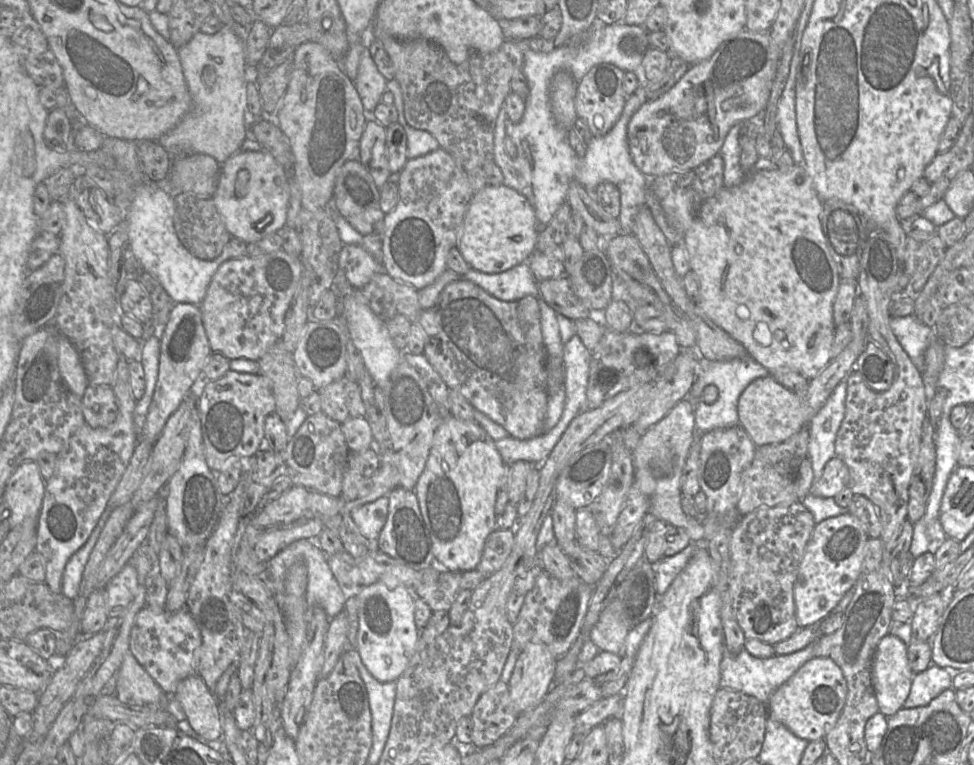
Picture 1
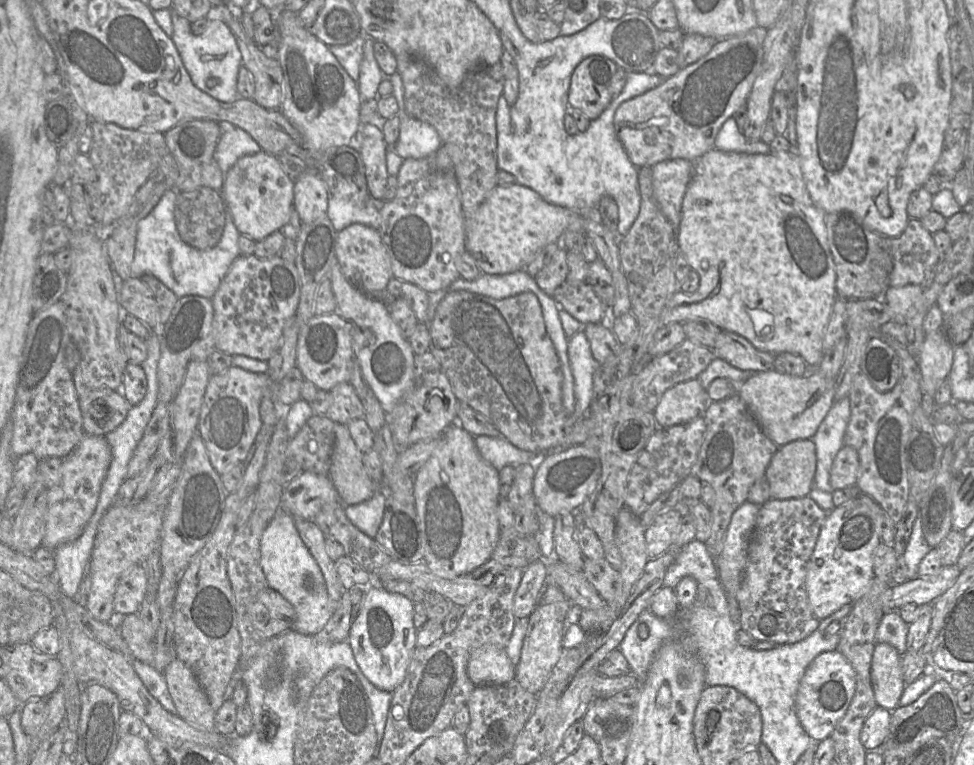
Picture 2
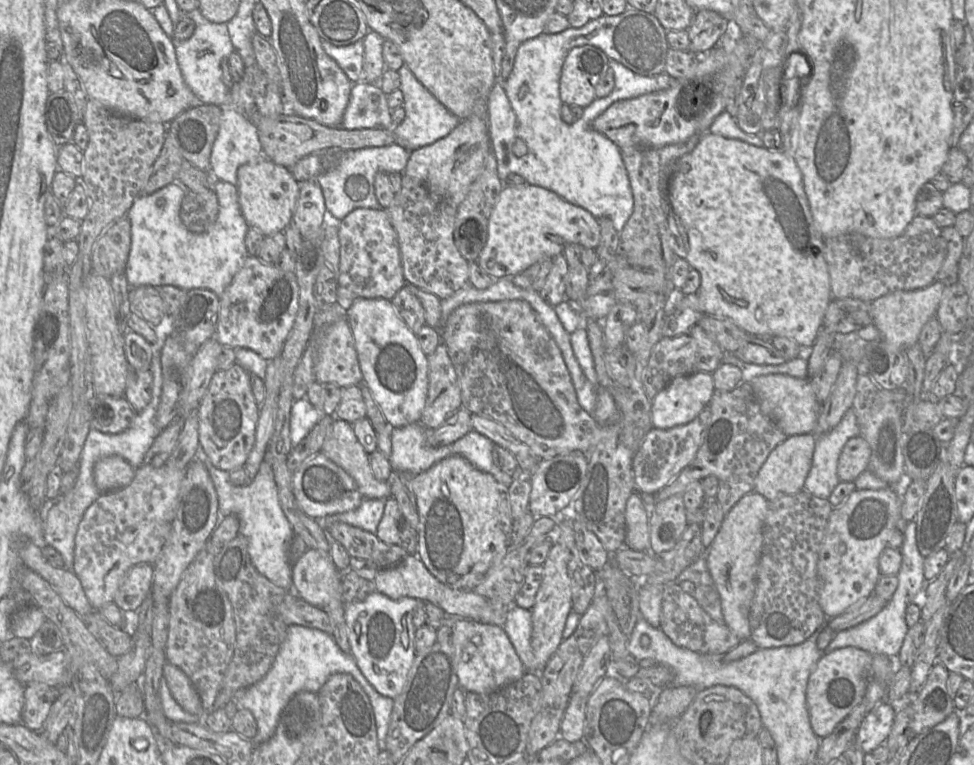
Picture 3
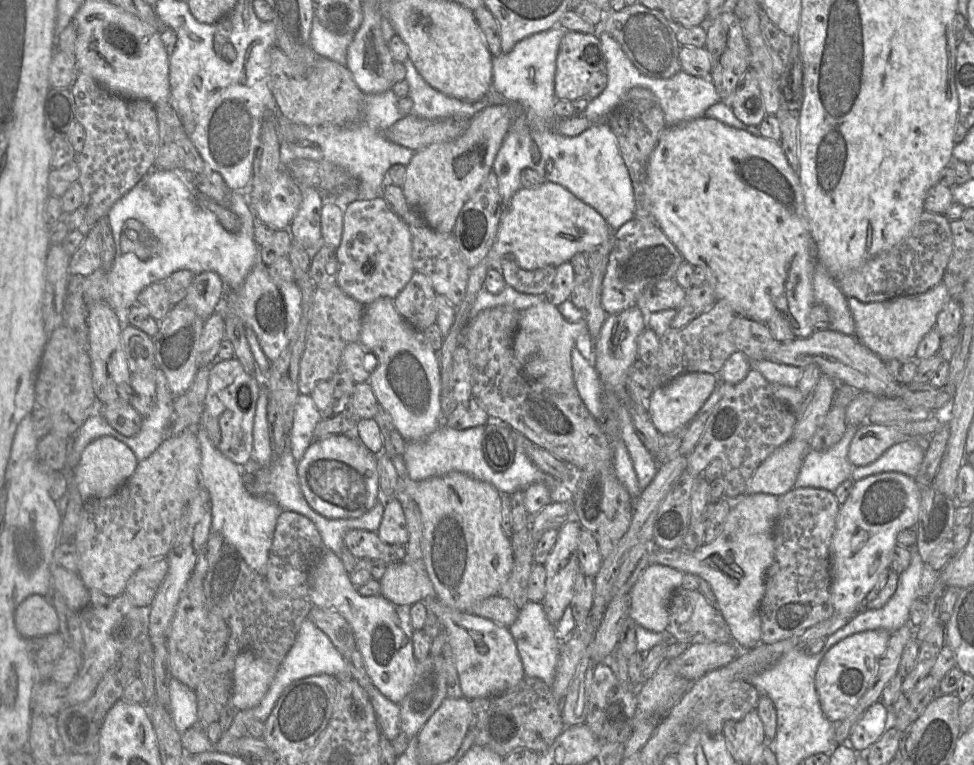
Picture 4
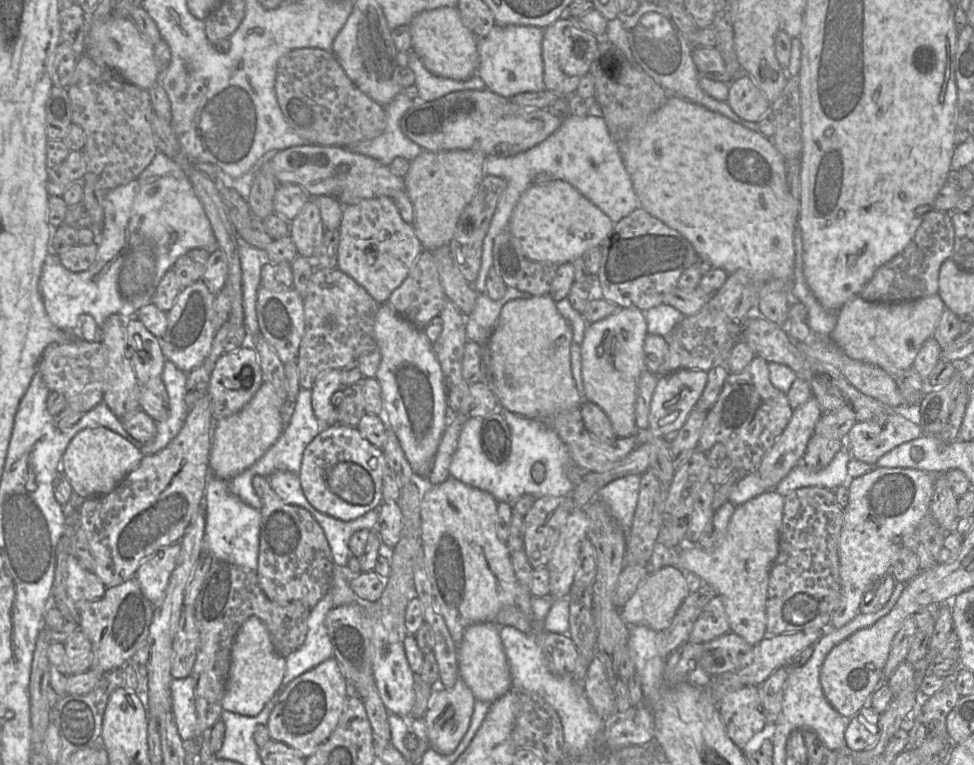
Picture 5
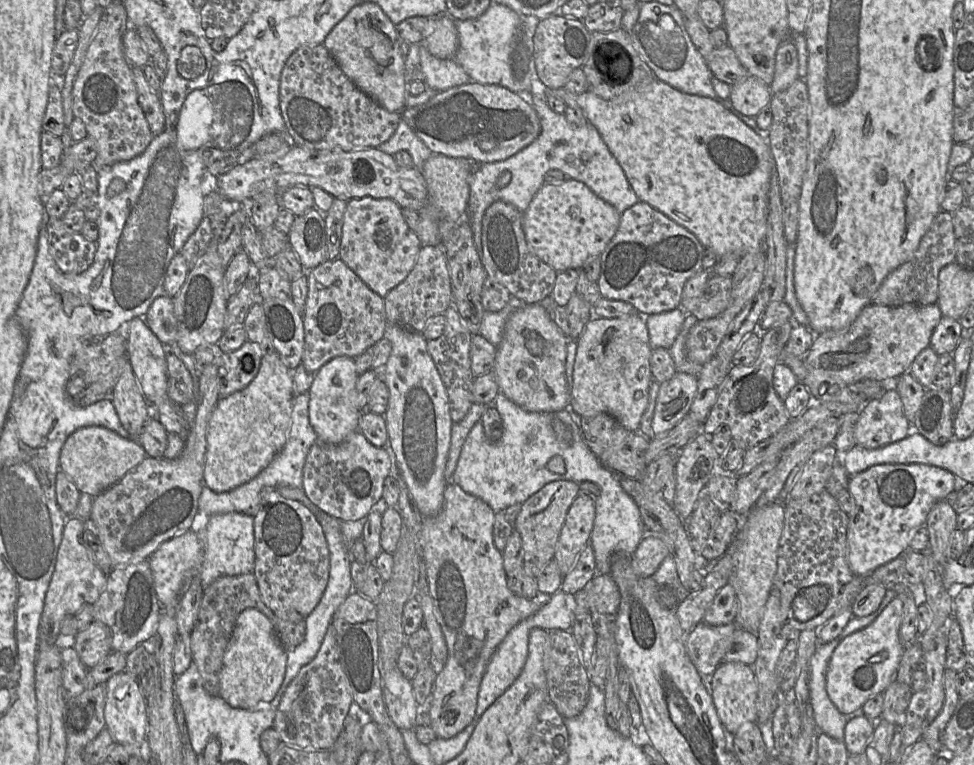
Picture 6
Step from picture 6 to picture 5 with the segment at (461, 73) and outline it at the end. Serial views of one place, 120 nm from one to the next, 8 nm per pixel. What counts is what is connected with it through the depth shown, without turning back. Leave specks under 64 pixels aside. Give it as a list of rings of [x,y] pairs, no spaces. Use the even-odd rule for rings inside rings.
[[[409,51],[408,67],[415,75],[414,85],[418,89],[418,97],[425,102],[436,100],[460,90],[484,90],[487,88],[478,74],[474,74],[465,80],[436,76],[423,66],[417,54],[413,51]]]

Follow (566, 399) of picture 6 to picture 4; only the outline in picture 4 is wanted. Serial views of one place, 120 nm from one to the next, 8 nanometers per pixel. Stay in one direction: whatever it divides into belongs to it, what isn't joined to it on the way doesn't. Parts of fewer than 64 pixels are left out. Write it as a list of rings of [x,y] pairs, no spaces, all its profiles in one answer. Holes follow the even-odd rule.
[[[546,299],[540,303],[520,311],[518,328],[513,339],[513,353],[517,361],[520,363],[522,372],[525,377],[554,393],[564,394],[575,387],[571,352],[575,346],[576,339],[582,333],[587,333],[586,322],[580,320],[578,322],[567,321],[559,312],[558,307],[551,304]]]

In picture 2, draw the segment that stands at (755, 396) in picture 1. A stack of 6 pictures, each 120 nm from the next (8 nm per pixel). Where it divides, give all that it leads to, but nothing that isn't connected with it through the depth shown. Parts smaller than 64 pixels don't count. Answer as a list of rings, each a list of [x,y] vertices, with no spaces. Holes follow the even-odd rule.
[[[766,370],[750,377],[742,384],[736,384],[736,391],[764,434],[780,447],[796,440],[812,438],[835,402],[834,384],[835,379],[827,378],[819,372],[809,377],[795,377],[777,372],[776,370]]]

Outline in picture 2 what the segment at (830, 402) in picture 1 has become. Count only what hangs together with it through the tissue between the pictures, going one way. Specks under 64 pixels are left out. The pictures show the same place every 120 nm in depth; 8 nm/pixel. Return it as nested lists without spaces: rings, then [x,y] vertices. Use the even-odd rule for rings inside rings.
[[[848,397],[835,401],[811,440],[816,450],[813,488],[832,493],[830,470],[833,460],[844,446],[843,438],[851,415]]]

